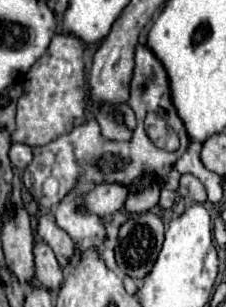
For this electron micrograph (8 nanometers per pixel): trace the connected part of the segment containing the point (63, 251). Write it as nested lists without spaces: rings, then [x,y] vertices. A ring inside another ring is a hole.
[[[45,214],[45,216],[41,216],[41,218],[37,220],[37,234],[51,246],[51,250],[55,252],[59,264],[63,262],[63,264],[67,266],[67,262],[69,262],[69,258],[73,256],[75,248],[73,248],[71,238],[55,224],[55,220],[53,220],[51,216]]]

